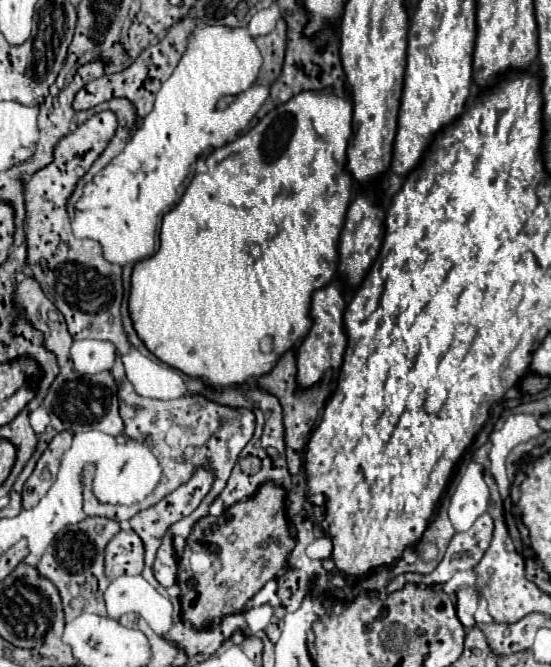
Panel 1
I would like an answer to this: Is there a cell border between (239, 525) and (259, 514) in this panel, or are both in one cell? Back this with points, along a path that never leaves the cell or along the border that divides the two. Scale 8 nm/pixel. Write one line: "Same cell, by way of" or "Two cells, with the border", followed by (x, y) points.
Same cell, by way of (251, 522)

